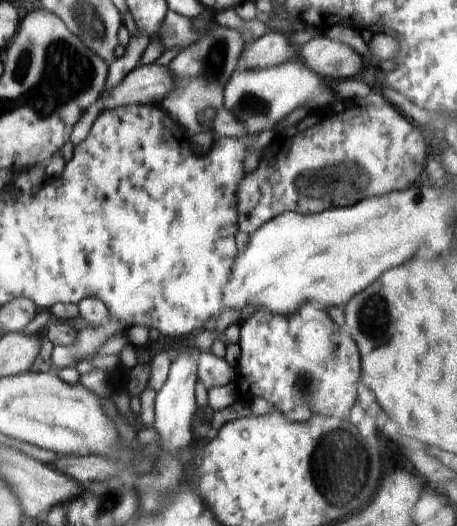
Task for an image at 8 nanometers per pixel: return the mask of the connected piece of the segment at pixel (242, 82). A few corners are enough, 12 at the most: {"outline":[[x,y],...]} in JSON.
{"outline":[[296,59],[236,69],[223,107],[247,135],[332,95]]}

